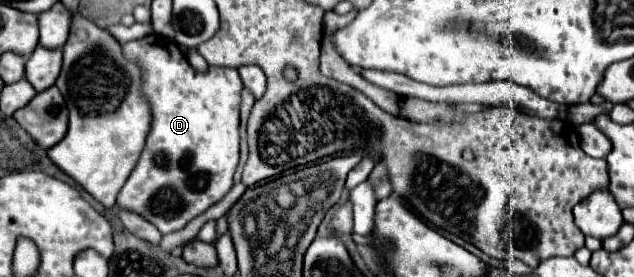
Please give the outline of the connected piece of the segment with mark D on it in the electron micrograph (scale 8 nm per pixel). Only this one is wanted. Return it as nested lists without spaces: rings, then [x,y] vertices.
[[[150,33],[144,39],[136,39],[124,45],[124,57],[140,65],[140,89],[142,97],[152,109],[152,129],[146,137],[144,153],[130,173],[128,181],[116,197],[116,209],[132,211],[166,235],[180,231],[190,219],[204,213],[210,205],[220,201],[232,187],[232,175],[240,157],[240,91],[242,81],[232,67],[208,67],[206,73],[196,71],[188,59],[182,55],[176,41]]]

